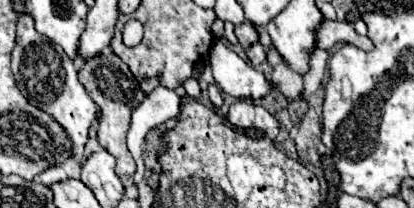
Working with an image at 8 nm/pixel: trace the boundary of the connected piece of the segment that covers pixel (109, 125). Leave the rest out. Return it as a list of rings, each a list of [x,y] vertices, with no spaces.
[[[106,50],[90,58],[78,72],[78,78],[86,88],[88,96],[96,102],[96,106],[102,112],[98,120],[98,142],[116,158],[116,174],[118,176],[134,174],[136,164],[126,148],[126,132],[130,124],[130,114],[136,108],[136,104],[140,104],[140,84],[136,84],[136,78],[132,76],[130,68],[112,50]]]

